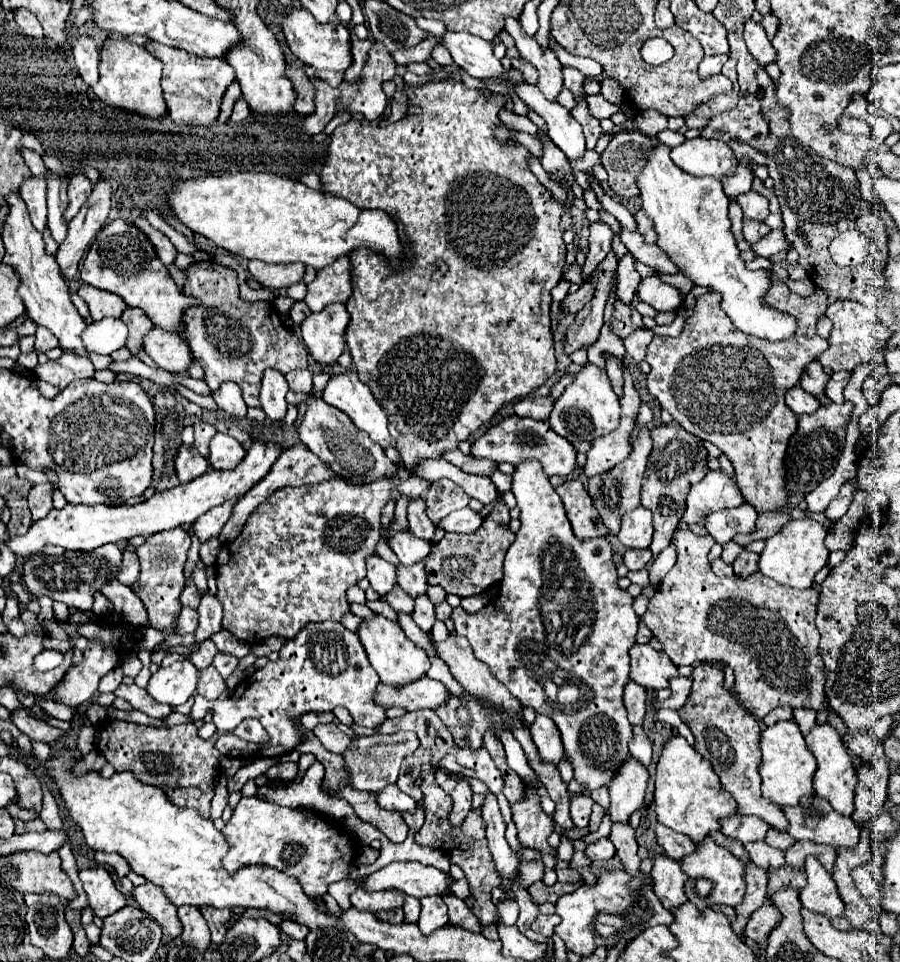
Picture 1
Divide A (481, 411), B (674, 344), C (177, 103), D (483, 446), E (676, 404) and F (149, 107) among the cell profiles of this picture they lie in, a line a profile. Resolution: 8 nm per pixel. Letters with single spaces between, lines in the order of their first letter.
A
B E
C
D
F

